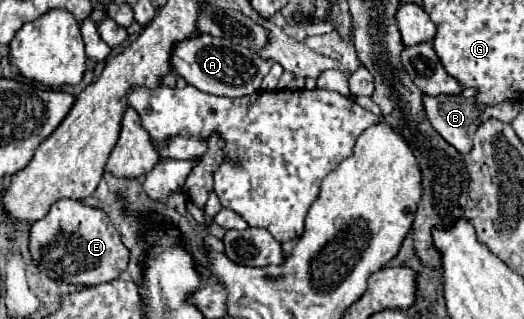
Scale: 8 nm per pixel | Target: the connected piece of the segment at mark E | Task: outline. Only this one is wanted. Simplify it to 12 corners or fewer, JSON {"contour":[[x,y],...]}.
{"contour":[[52,203],[30,227],[54,281],[118,279],[130,251],[102,209]]}

